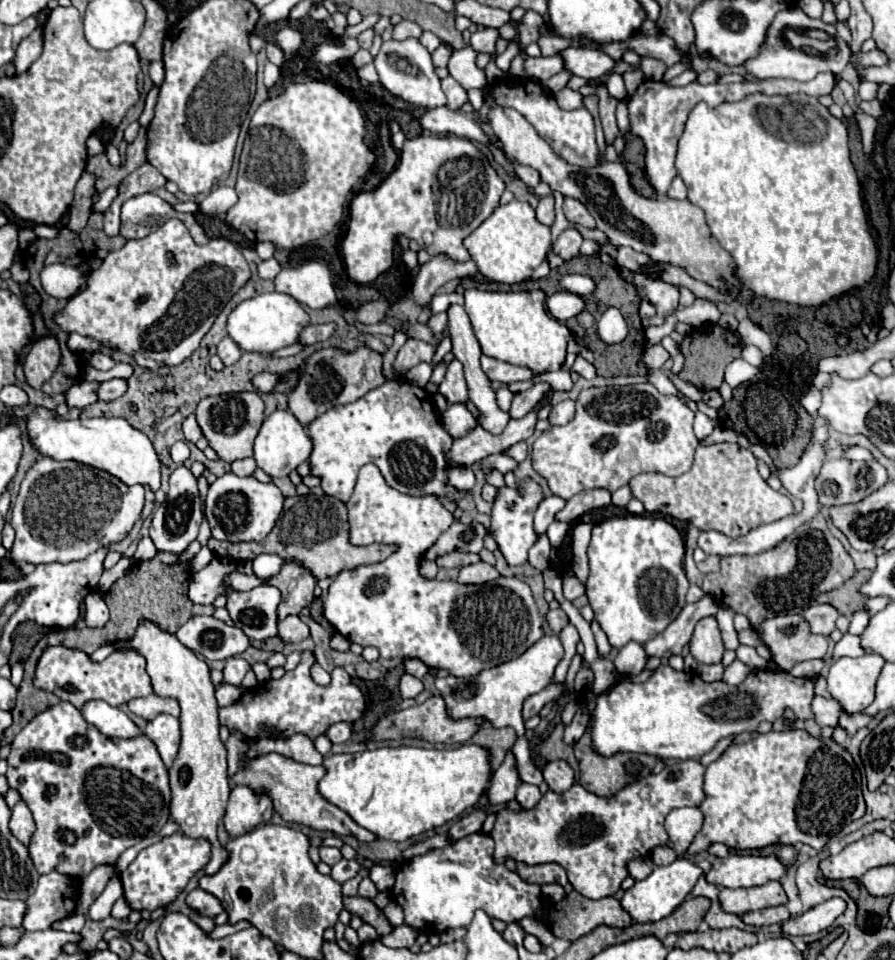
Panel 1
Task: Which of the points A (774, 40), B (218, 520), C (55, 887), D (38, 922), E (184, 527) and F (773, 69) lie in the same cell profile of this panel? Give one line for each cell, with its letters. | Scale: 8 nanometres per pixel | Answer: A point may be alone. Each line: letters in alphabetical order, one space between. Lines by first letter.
A F
B
C D
E

